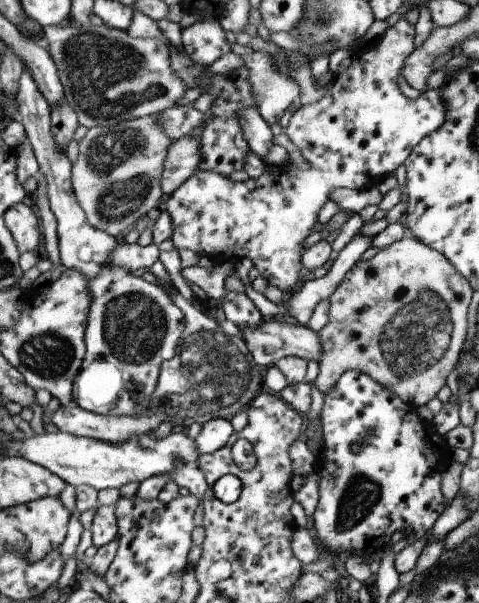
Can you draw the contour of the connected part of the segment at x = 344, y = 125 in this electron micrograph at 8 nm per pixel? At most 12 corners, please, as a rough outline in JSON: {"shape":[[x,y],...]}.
{"shape":[[401,17],[285,132],[310,169],[198,170],[176,249],[246,257],[285,297],[336,189],[395,173],[446,123],[398,87]]}

